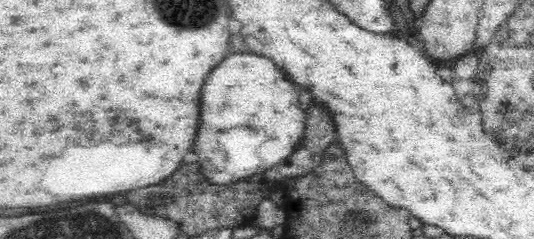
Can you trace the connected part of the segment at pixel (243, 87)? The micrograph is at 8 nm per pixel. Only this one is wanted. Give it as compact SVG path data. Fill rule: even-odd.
M240 53L228 55L216 69L212 69L200 89L200 121L192 143L192 153L200 165L200 173L214 185L226 185L250 177L254 173L264 174L266 169L288 157L304 135L304 115L296 107L298 93L278 73L278 69L264 57Z

